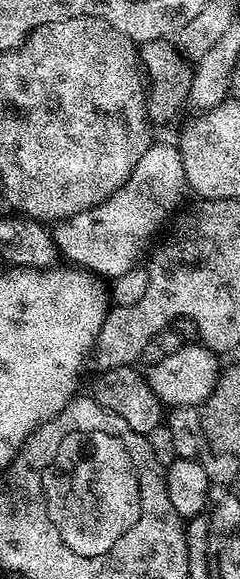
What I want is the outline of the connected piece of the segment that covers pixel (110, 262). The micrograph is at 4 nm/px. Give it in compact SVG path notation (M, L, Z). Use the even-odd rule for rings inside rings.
M166 141L159 145L158 142L151 143L140 163L136 163L132 175L128 175L125 183L112 196L96 207L80 211L53 226L54 244L59 254L70 260L67 262L102 279L119 277L124 275L124 271L139 268L141 261L138 260L142 252L144 257L148 246L155 240L154 232L167 224L171 214L183 204L182 196L187 196L187 193L184 163L177 144L170 142L169 145Z

